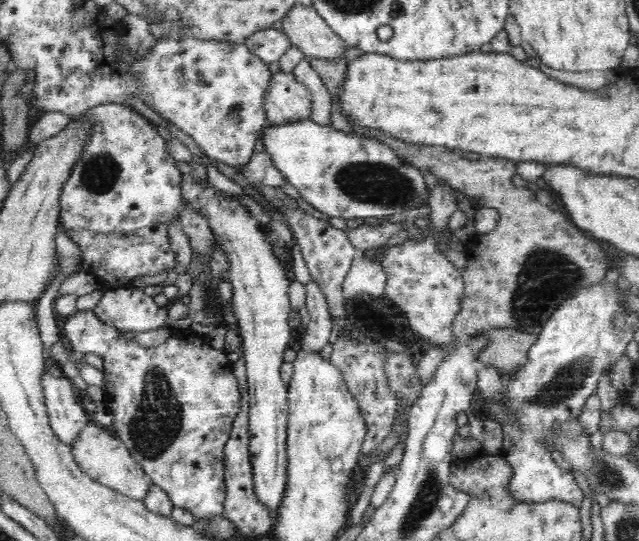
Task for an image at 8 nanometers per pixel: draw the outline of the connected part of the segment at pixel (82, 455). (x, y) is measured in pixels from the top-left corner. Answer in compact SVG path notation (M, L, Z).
M92 421L88 422L84 432L80 434L79 442L72 446L72 453L78 461L78 465L90 478L96 479L100 484L116 490L125 497L144 501L150 486L153 484L153 480L136 462L126 443L113 437L104 427L98 426Z

